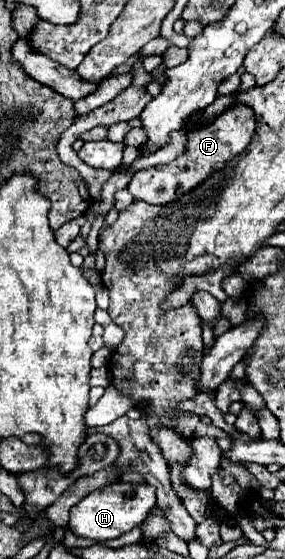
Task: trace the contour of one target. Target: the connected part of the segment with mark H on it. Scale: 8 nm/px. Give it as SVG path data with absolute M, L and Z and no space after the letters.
M118 481L118 483L104 487L102 491L94 491L90 495L86 495L78 505L74 505L70 511L68 527L74 535L86 537L86 539L96 539L96 541L116 539L116 537L128 533L130 529L134 529L136 525L140 525L152 511L154 503L156 503L154 487L146 485L144 481L134 483L134 485Z

